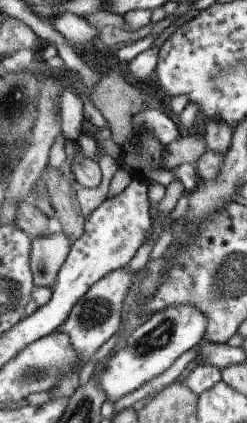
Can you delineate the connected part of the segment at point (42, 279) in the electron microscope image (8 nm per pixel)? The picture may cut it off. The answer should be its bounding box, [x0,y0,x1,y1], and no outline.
[29,232,70,287]

